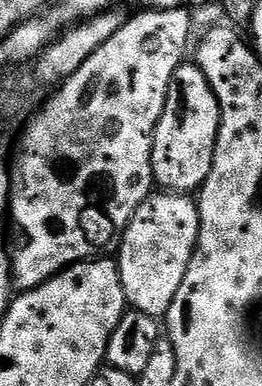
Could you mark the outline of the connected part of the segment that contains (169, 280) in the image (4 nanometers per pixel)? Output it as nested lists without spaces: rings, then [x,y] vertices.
[[[153,193],[143,201],[143,205],[139,205],[139,209],[135,209],[135,217],[131,217],[119,244],[121,284],[125,290],[125,302],[132,310],[154,317],[168,316],[171,301],[175,301],[175,293],[179,293],[179,285],[183,285],[187,265],[191,265],[193,260],[193,250],[197,247],[200,228],[197,199],[189,193]]]

